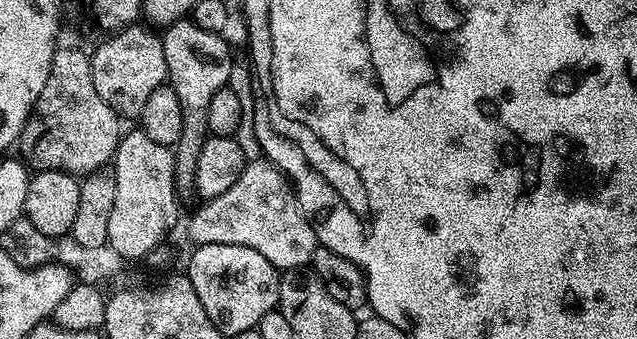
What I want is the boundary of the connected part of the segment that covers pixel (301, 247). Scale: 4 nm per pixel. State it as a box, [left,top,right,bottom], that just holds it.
[189,159,319,270]

